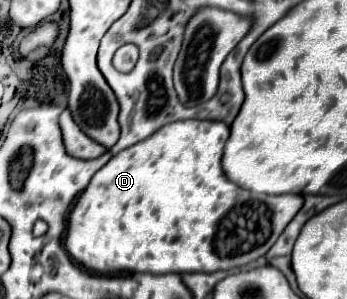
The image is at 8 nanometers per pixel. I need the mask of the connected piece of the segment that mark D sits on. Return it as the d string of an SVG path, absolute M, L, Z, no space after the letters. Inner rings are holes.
M178 120L116 154L94 174L70 212L66 236L70 256L84 268L110 276L130 272L216 272L238 268L264 256L288 226L290 218L296 216L296 210L300 210L302 196L254 194L232 184L220 164L228 136L230 128L224 122Z

